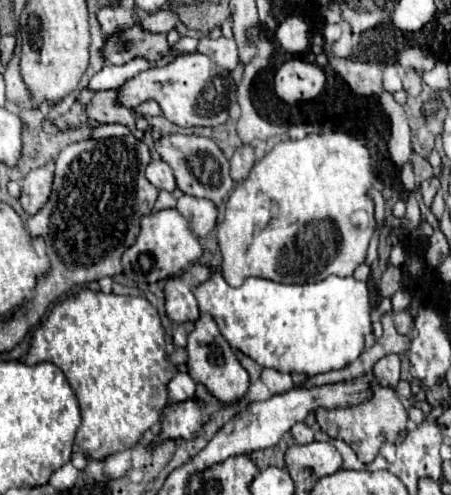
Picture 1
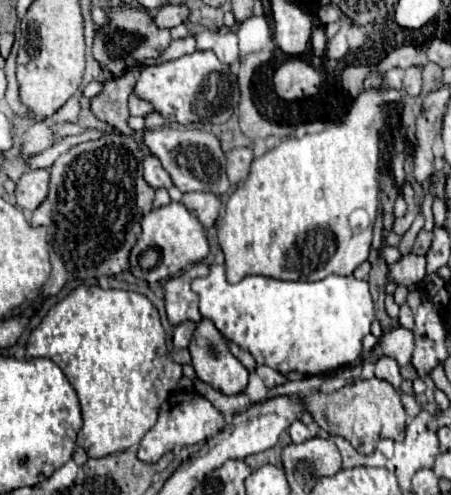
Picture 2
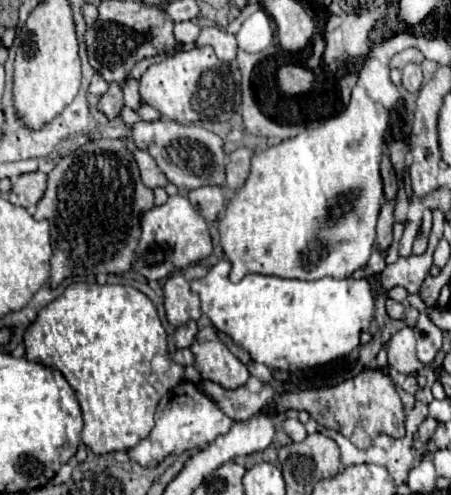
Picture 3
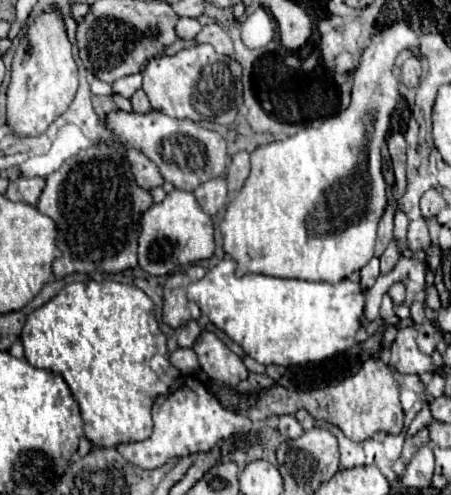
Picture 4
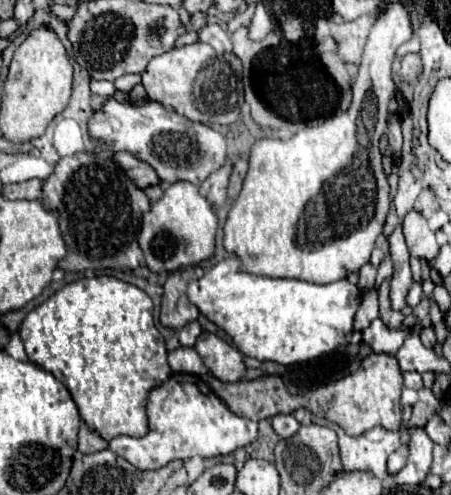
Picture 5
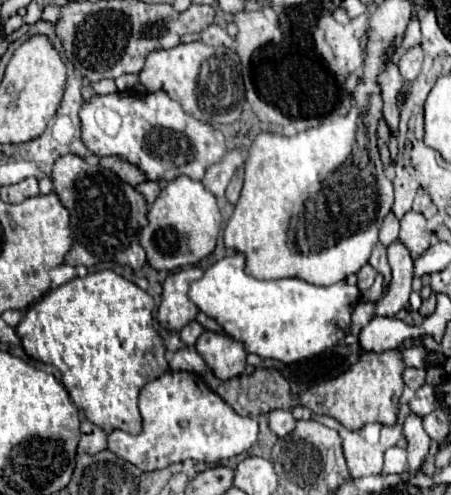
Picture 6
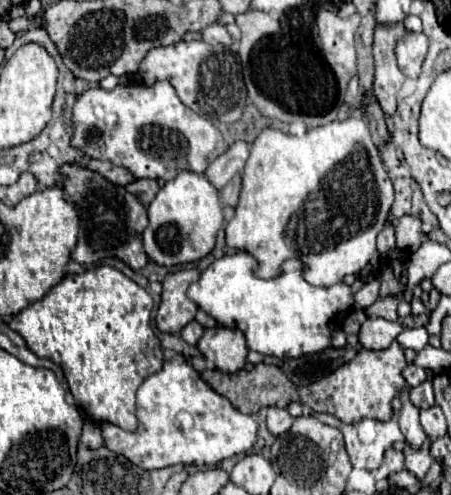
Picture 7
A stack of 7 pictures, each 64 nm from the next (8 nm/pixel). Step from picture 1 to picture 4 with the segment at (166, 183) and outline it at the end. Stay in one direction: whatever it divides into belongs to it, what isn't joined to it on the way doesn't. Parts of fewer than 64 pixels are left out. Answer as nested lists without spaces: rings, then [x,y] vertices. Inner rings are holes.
[[[126,148],[126,150],[124,150],[124,158],[130,162],[132,174],[134,174],[136,182],[138,182],[144,190],[162,186],[164,178],[160,176],[156,164],[152,164],[142,152],[136,152],[134,148]]]

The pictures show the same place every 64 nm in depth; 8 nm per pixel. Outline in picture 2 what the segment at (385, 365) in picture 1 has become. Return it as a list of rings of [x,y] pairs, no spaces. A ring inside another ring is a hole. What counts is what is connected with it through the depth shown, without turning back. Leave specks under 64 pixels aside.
[[[382,357],[375,363],[375,376],[384,379],[397,390],[400,391],[402,377],[400,368],[394,359]]]

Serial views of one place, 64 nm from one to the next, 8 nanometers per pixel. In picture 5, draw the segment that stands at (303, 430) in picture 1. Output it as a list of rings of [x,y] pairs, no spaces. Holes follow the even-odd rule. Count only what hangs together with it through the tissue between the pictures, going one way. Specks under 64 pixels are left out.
[[[276,414],[276,416],[272,416],[272,428],[282,438],[290,438],[292,434],[296,434],[298,426],[300,424],[296,422],[296,418],[292,414]]]

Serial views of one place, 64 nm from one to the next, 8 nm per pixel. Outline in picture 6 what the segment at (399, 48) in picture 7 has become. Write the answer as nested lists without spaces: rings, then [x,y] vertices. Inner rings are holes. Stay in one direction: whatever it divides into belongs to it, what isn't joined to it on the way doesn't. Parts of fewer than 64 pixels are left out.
[[[420,44],[412,46],[410,50],[406,50],[402,54],[402,58],[398,62],[398,68],[400,68],[400,74],[404,76],[404,80],[412,82],[412,80],[418,78],[420,66],[422,66],[422,58],[424,58],[424,54],[422,54],[422,46]]]

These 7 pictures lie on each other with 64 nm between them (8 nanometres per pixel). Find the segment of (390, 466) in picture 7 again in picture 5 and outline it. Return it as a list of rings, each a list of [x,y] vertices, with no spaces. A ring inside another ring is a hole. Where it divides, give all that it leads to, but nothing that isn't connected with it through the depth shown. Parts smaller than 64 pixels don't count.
[[[400,446],[396,452],[392,452],[388,456],[388,472],[390,474],[396,474],[404,468],[406,464],[406,458],[408,458],[408,446]]]

